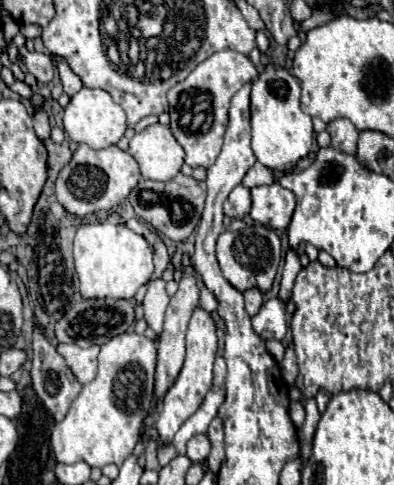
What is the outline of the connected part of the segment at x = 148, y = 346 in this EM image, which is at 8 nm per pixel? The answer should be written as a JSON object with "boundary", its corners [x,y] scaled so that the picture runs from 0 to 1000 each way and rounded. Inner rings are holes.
{"boundary":[[[325,682],[259,711],[244,781],[213,794],[173,856],[132,885],[127,913],[142,951],[183,959],[203,946],[249,967],[279,955],[305,963],[355,905],[391,814],[391,761],[396,707],[365,691]]]}

